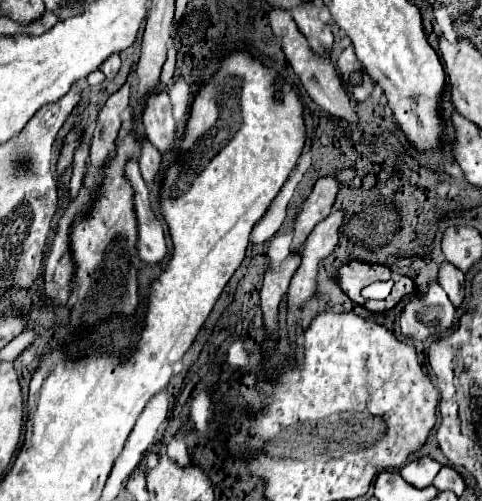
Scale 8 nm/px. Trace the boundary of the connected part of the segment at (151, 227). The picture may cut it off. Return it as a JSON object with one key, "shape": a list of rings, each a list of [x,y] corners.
{"shape":[[[127,160],[123,172],[125,172],[125,178],[129,180],[129,184],[135,192],[133,194],[133,206],[135,206],[135,218],[137,218],[137,252],[139,252],[139,258],[145,260],[147,264],[157,264],[167,254],[165,234],[163,234],[159,220],[151,212],[149,190],[147,190],[145,180],[141,178],[141,172],[137,168],[137,160]]]}

